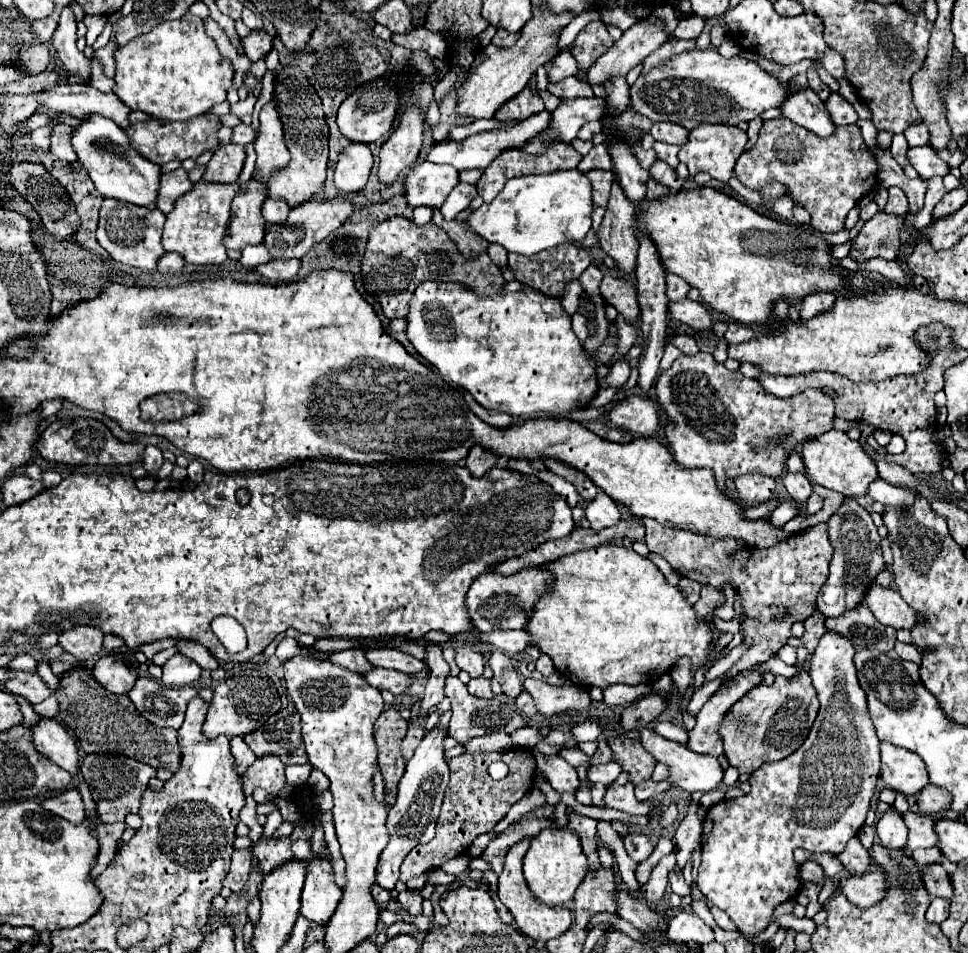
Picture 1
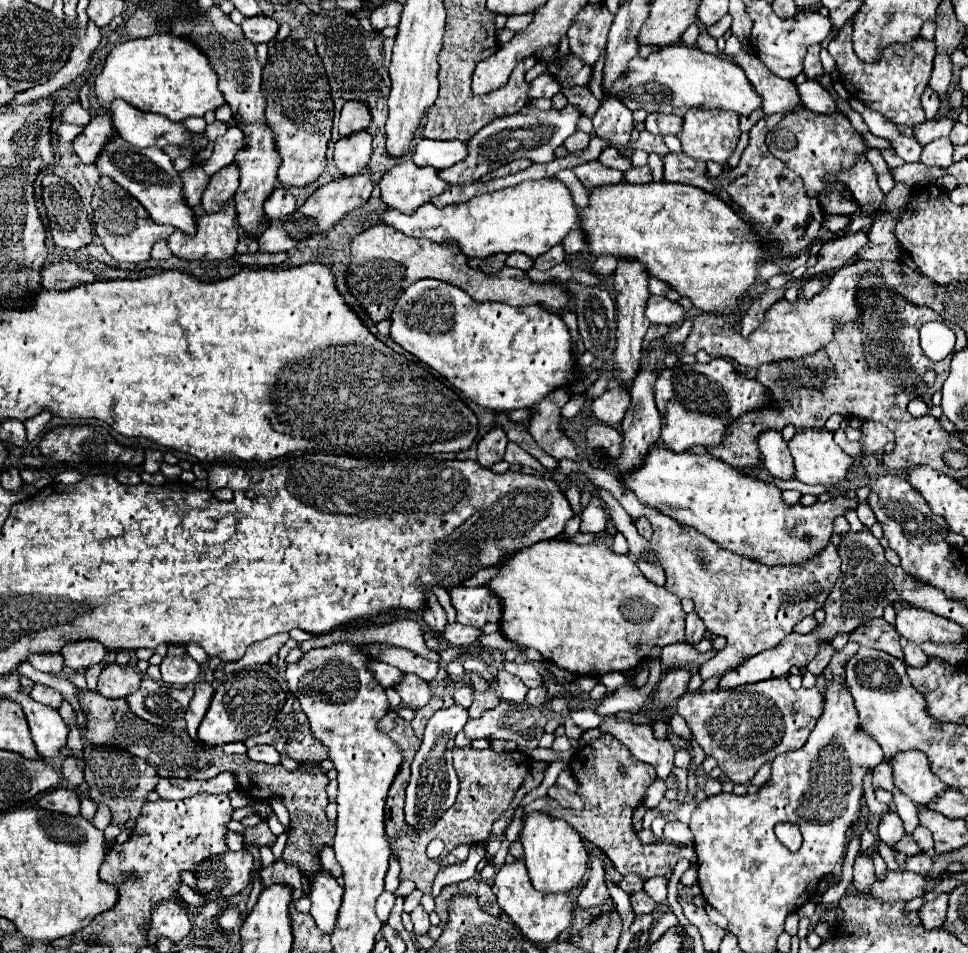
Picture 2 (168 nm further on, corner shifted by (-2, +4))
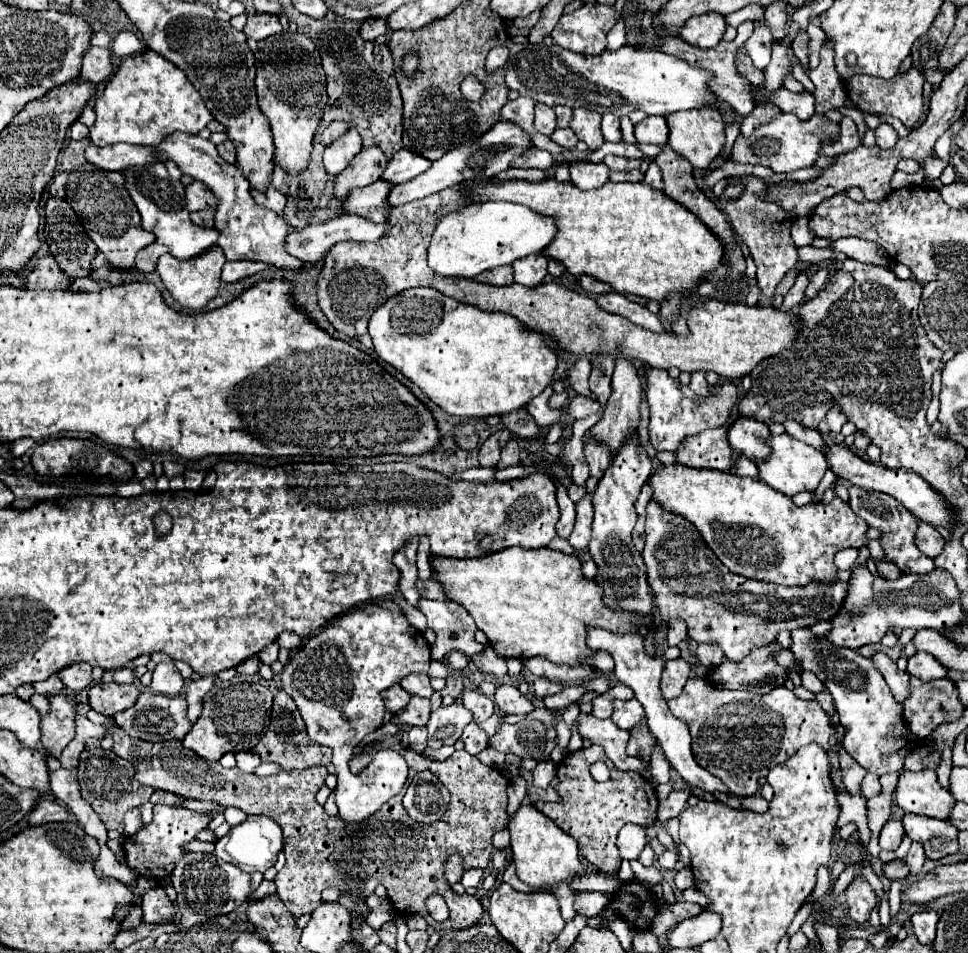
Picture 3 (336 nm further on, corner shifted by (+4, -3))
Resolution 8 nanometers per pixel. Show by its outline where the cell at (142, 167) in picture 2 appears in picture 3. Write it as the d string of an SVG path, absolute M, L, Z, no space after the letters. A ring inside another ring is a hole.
M155 163L153 167L133 167L125 171L127 181L125 187L135 201L139 213L141 213L141 225L145 231L155 235L155 241L169 247L169 253L175 259L187 261L203 255L211 247L217 245L219 231L197 227L189 219L189 211L185 207L185 187L181 181L173 181L165 169L163 163Z

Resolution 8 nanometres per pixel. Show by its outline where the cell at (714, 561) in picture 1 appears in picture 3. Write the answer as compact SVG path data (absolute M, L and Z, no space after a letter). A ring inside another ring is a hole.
M657 501L647 503L647 529L645 529L645 549L643 559L647 565L649 585L655 593L655 603L661 611L661 619L667 625L669 619L681 619L687 625L687 633L697 643L715 643L723 649L725 657L731 661L741 661L753 647L773 643L779 631L793 631L799 627L811 627L817 621L831 621L845 601L847 583L837 581L833 585L811 583L807 587L777 587L771 583L761 583L755 579L745 579L725 569L717 555L701 539L701 533L681 515L665 511Z

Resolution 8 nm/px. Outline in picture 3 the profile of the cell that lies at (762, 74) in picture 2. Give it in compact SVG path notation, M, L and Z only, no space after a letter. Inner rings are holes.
M747 21L747 23L741 23L737 27L737 37L729 43L729 41L721 41L717 43L717 47L711 47L711 49L699 49L699 47L693 47L689 43L685 43L683 39L677 39L677 37L669 37L669 39L661 39L659 43L659 51L665 51L669 55L675 55L683 61L687 61L689 65L693 67L699 67L699 69L705 69L713 75L713 79L707 83L707 87L715 93L715 97L723 99L725 103L729 103L739 115L749 115L753 111L753 97L751 97L751 91L749 91L749 81L745 77L741 77L737 71L735 71L735 57L737 57L737 49L745 43L745 39L749 39L749 35L753 33L753 23Z

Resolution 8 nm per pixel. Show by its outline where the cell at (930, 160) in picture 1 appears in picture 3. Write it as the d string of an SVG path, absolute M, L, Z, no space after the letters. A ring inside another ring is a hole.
M879 125L875 129L875 139L877 139L877 147L881 149L891 149L895 143L897 143L897 133L891 125Z

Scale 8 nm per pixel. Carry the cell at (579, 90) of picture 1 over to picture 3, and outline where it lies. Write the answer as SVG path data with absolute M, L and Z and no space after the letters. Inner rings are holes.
M583 107L575 109L571 119L571 129L573 133L577 133L581 141L589 145L589 151L595 151L605 141L601 133L601 115L597 111L583 109Z

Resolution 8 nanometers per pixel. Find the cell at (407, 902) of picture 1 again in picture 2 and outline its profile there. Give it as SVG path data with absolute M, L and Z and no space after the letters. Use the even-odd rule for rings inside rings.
M417 906L413 912L411 912L411 920L413 920L413 932L415 934L425 934L431 926L429 922L429 914L423 910L423 906Z

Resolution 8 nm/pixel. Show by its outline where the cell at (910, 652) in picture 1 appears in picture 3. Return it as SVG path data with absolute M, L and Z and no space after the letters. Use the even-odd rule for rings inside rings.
M917 653L909 657L907 673L913 677L919 677L921 681L933 681L947 677L947 669L929 653Z

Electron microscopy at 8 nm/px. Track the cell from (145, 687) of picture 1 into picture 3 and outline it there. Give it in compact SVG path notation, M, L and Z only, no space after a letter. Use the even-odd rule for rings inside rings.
M143 691L139 695L137 703L131 709L121 711L113 719L133 739L151 741L151 743L153 741L171 741L171 739L179 739L181 741L193 727L191 721L187 719L187 701L185 701L185 697L181 697L181 695L177 695L177 697L155 695L151 691Z

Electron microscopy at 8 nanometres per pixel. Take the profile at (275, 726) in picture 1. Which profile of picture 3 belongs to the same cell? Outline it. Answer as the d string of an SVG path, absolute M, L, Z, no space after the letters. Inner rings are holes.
M277 687L277 693L273 697L273 707L271 707L271 723L265 735L259 739L259 743L251 749L257 753L263 761L277 763L285 771L303 771L313 765L329 765L331 763L331 751L329 747L323 747L319 743L313 743L305 731L301 713L295 705L295 701L283 691L283 687Z

